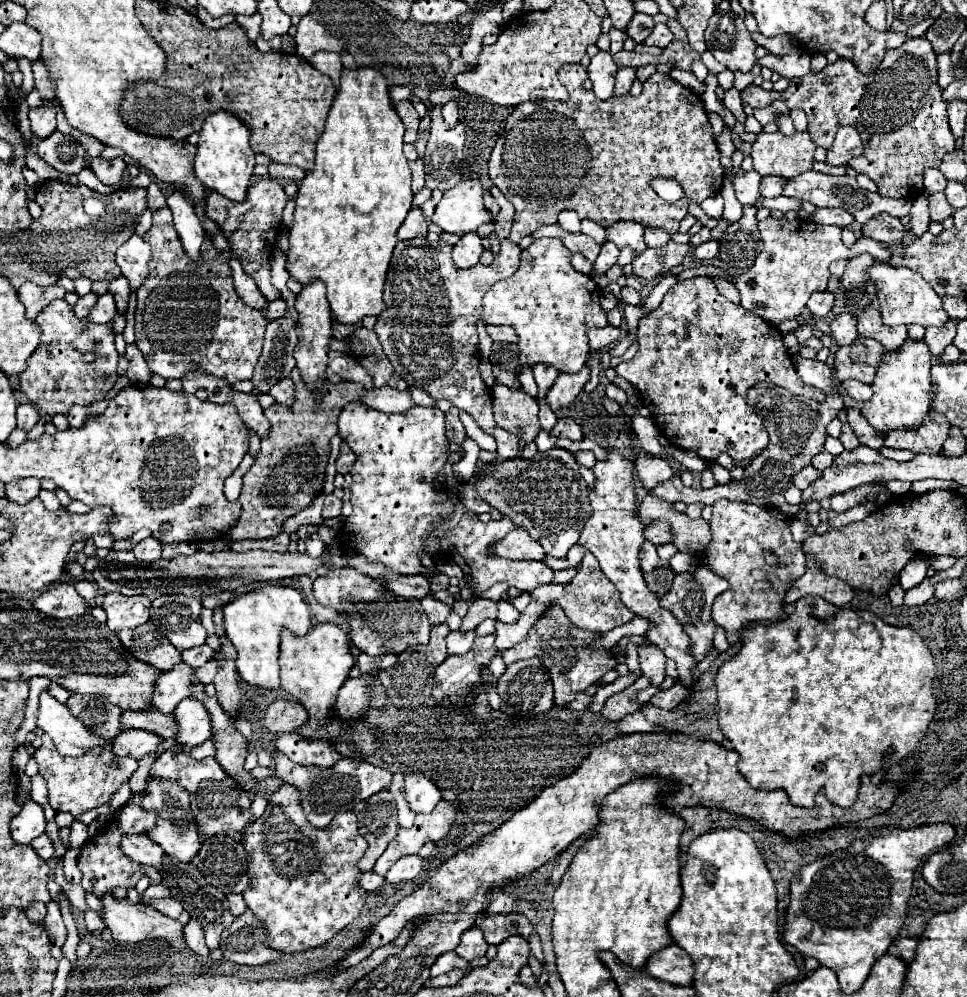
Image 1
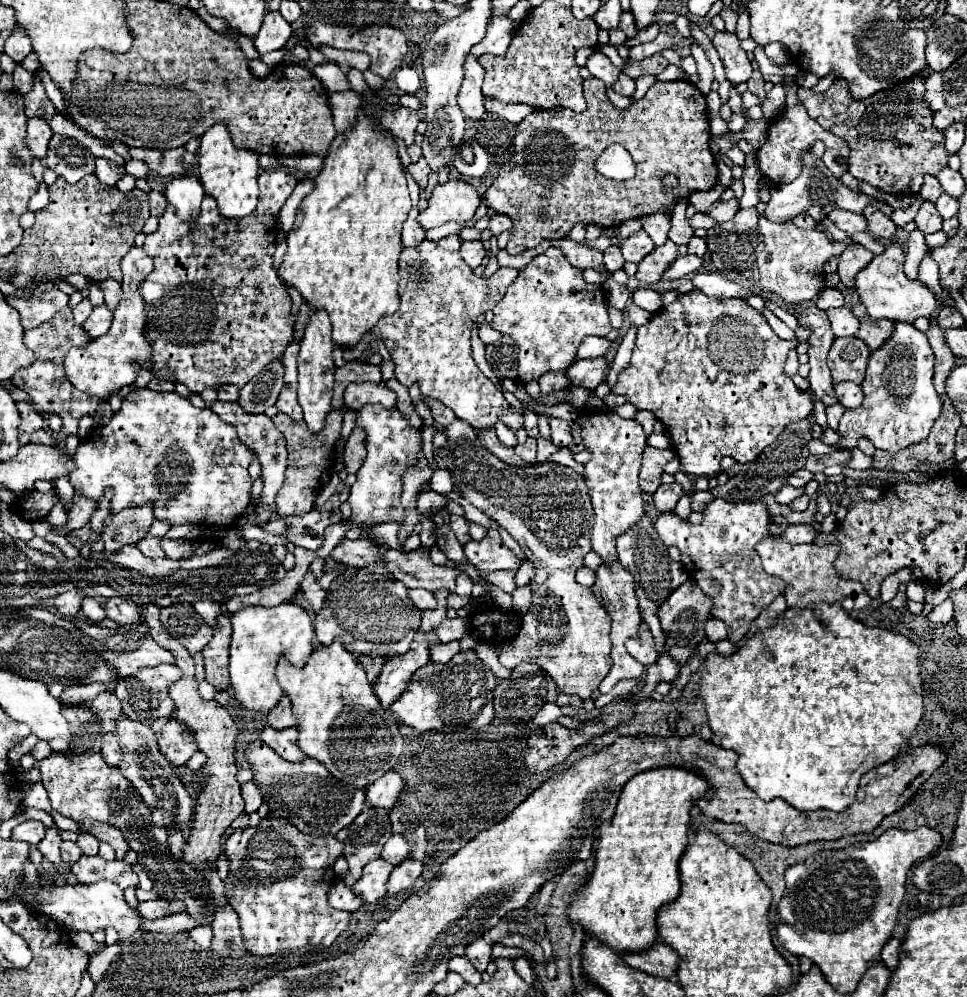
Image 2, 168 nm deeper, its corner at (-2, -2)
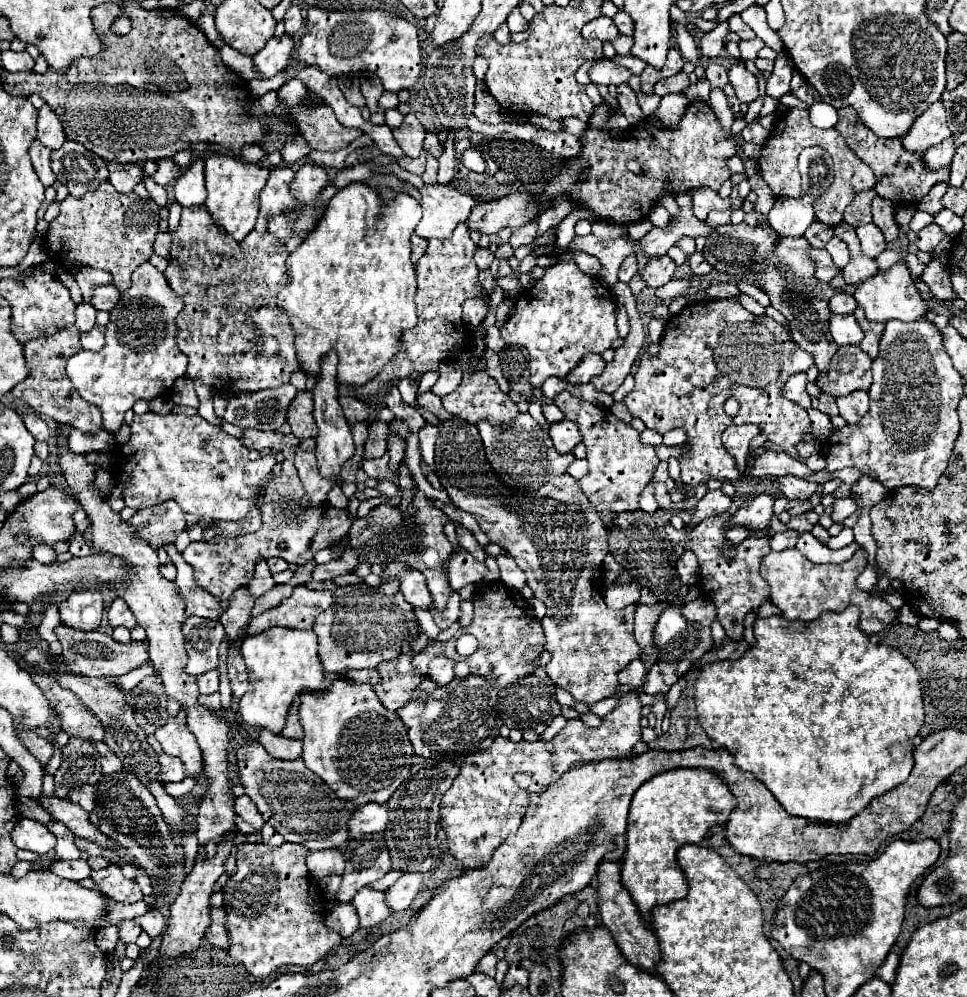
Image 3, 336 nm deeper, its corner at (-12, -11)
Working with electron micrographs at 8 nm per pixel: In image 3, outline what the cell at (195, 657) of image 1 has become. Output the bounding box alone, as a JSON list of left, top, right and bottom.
[197,669,220,695]

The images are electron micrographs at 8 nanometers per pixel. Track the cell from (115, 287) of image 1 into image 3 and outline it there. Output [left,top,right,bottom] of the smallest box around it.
[91,285,121,311]

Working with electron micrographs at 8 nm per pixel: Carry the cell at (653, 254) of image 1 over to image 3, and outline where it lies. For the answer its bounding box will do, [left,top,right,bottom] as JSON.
[643,255,677,289]

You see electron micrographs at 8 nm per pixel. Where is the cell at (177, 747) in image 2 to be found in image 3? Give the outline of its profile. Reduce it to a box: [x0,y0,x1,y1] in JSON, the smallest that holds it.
[149,735,185,783]

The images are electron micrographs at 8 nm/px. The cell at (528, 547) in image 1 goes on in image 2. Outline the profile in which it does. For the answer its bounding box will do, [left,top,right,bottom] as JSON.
[463,520,519,580]

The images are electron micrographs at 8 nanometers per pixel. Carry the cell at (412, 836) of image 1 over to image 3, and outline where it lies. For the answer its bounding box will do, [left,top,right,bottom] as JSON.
[351,887,391,927]

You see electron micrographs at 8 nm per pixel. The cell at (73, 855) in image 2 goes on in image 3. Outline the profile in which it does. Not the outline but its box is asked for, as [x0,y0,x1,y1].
[53,859,91,881]

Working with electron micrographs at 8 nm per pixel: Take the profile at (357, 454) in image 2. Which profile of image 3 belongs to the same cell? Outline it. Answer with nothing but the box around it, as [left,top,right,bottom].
[363,421,387,459]

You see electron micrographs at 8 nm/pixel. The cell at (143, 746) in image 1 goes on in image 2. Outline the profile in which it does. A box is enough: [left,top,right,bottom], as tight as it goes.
[99,734,121,766]

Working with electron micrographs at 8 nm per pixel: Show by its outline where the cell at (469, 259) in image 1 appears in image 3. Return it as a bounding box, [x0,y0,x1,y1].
[473,249,495,271]

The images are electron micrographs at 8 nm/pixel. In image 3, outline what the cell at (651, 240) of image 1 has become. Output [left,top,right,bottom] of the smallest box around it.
[649,205,671,227]

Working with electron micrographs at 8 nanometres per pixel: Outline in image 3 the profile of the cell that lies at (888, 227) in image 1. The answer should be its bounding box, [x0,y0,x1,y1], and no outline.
[873,197,897,241]

